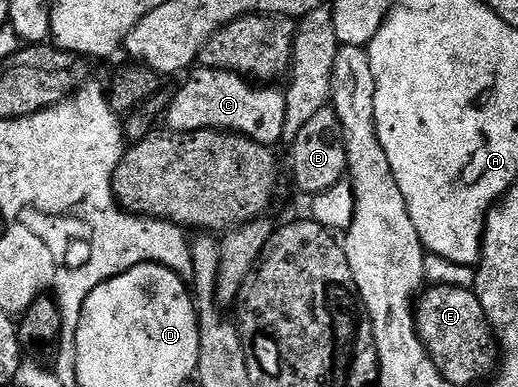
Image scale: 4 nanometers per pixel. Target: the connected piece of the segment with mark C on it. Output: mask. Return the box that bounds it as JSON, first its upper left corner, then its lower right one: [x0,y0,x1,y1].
[164,66,285,145]

